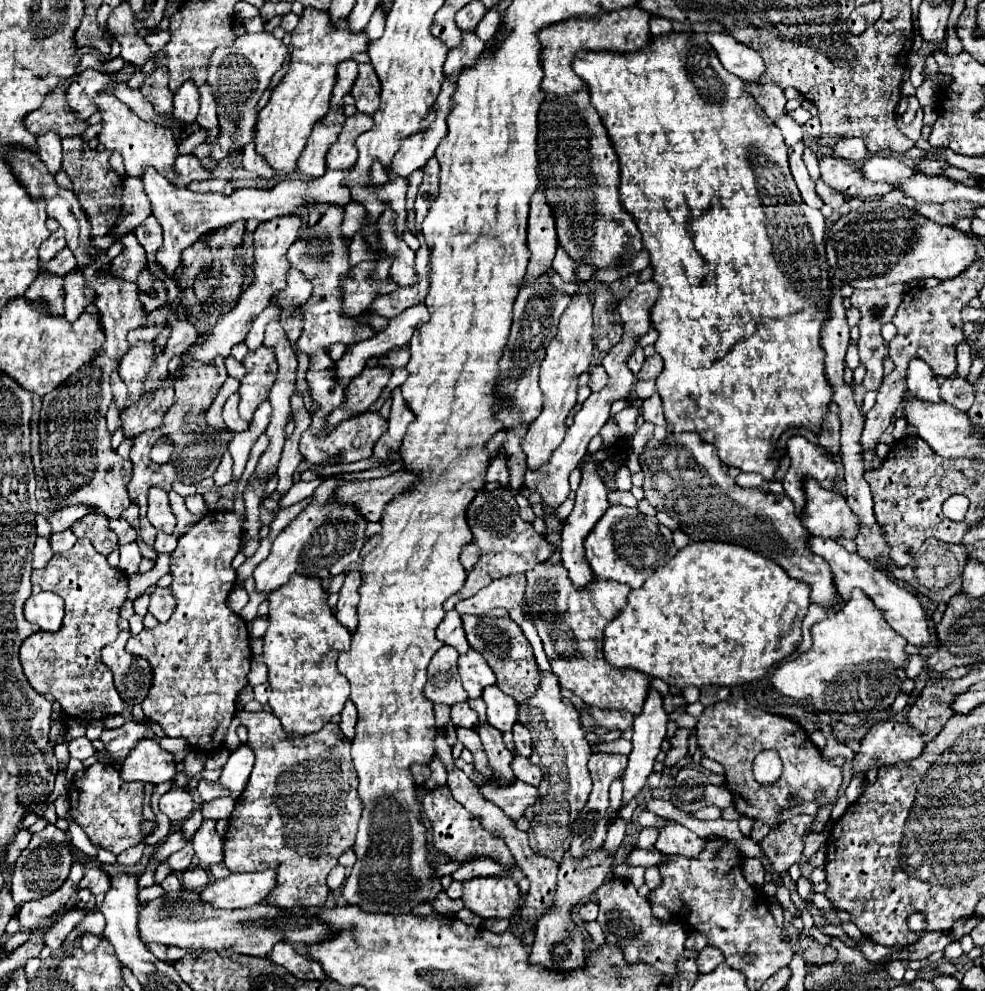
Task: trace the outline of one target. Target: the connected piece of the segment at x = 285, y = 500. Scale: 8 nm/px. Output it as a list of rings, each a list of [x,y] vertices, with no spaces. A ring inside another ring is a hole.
[[[320,477],[308,482],[300,480],[294,483],[287,494],[280,499],[279,508],[273,512],[274,515],[286,507],[310,497],[323,480],[324,478]]]

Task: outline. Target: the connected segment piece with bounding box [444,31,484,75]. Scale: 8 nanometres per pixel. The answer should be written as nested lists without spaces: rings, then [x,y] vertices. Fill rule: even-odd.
[[[464,31],[460,45],[448,51],[444,73],[458,75],[460,67],[464,67],[464,63],[472,63],[472,59],[476,59],[476,55],[480,55],[482,49],[484,49],[484,41],[474,31]]]

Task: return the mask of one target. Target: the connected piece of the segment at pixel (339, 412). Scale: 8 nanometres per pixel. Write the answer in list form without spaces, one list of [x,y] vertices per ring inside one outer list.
[[[384,365],[364,367],[358,377],[354,377],[348,385],[348,399],[344,399],[344,407],[332,411],[330,423],[340,423],[348,419],[348,415],[356,415],[356,411],[366,411],[382,393],[390,379],[392,371]]]

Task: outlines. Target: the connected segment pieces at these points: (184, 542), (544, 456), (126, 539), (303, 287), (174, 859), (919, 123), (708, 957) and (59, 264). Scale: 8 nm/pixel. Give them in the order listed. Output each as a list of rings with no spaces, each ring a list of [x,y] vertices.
[[[210,511],[198,523],[192,525],[188,533],[178,539],[178,547],[172,553],[170,573],[174,577],[170,589],[176,597],[176,611],[166,623],[160,623],[152,629],[142,629],[138,635],[132,635],[126,643],[128,651],[140,657],[146,657],[154,669],[152,691],[142,703],[142,709],[148,719],[156,721],[168,737],[184,737],[190,747],[202,751],[220,749],[224,743],[226,729],[236,713],[236,695],[242,687],[248,685],[250,671],[250,635],[246,621],[228,609],[226,597],[236,583],[236,571],[232,567],[234,555],[242,545],[242,517],[234,513]]]
[[[582,289],[578,295],[572,297],[572,303],[566,307],[566,311],[560,317],[558,333],[548,345],[546,357],[540,365],[540,389],[544,393],[544,405],[542,413],[530,423],[526,435],[522,437],[522,449],[528,457],[528,467],[540,467],[542,463],[548,463],[552,451],[562,443],[564,431],[566,431],[566,417],[568,411],[576,403],[576,377],[584,371],[588,371],[590,363],[594,359],[594,345],[592,345],[592,301],[588,297],[588,289]]]
[[[118,517],[118,519],[110,519],[110,525],[114,527],[116,535],[118,535],[118,541],[124,545],[124,543],[130,543],[130,541],[136,541],[138,537],[138,529],[132,527],[124,517]]]
[[[290,268],[288,272],[294,272],[294,275],[288,276],[286,289],[274,293],[281,311],[287,313],[306,303],[313,289],[312,283],[300,271]]]
[[[188,843],[182,851],[170,855],[164,863],[166,863],[172,871],[184,871],[184,869],[192,863],[192,855],[194,855],[194,851],[192,851],[192,843]]]
[[[919,108],[916,113],[916,117],[910,125],[902,125],[901,131],[909,138],[913,139],[913,137],[921,137],[921,130],[923,127],[923,109]]]
[[[704,947],[696,959],[698,965],[698,973],[710,973],[714,971],[720,963],[724,961],[724,957],[720,955],[720,951],[716,951],[714,947]]]
[[[64,247],[58,251],[56,257],[52,257],[48,263],[44,263],[44,271],[52,271],[56,275],[64,275],[66,271],[72,271],[76,267],[76,259],[70,251],[70,247]]]

